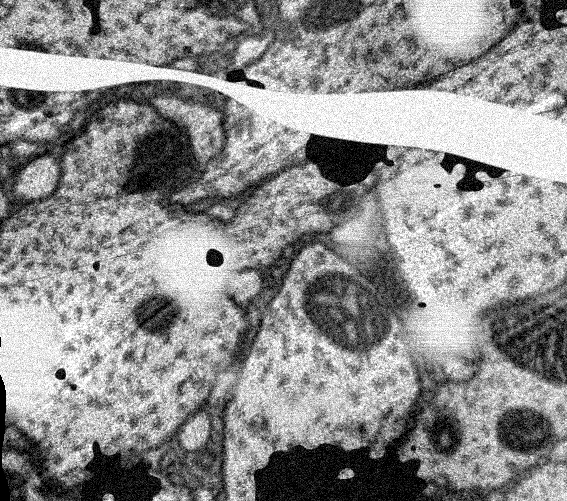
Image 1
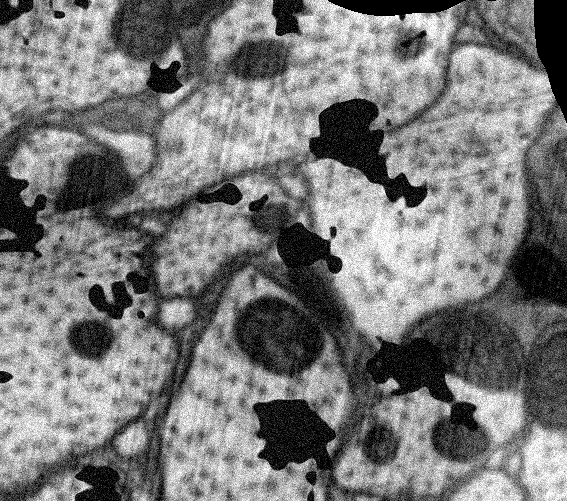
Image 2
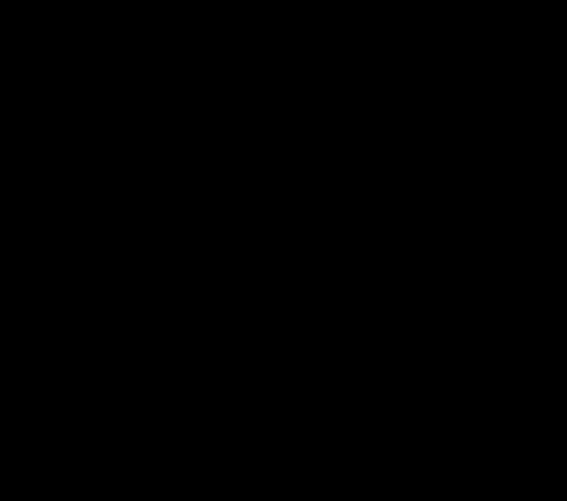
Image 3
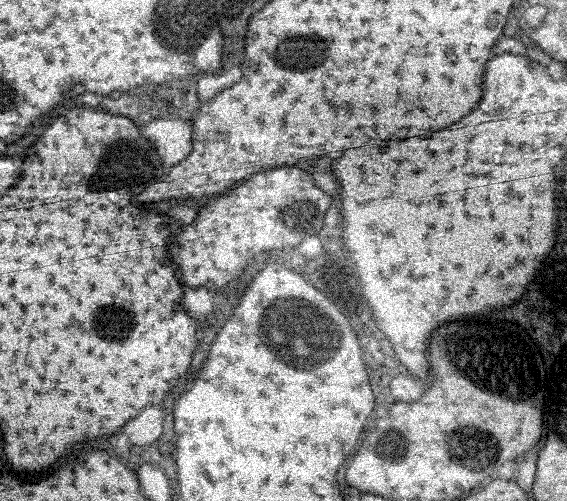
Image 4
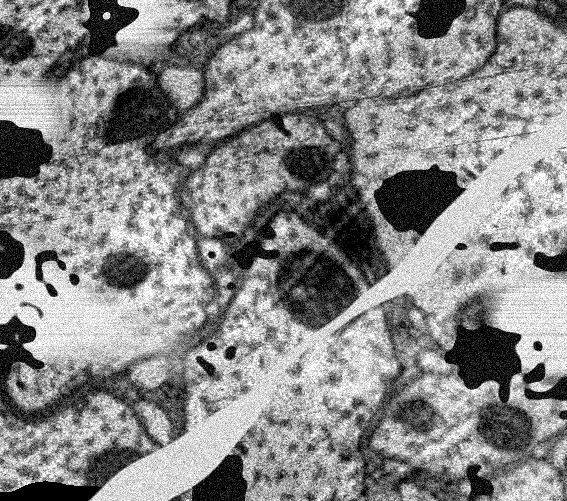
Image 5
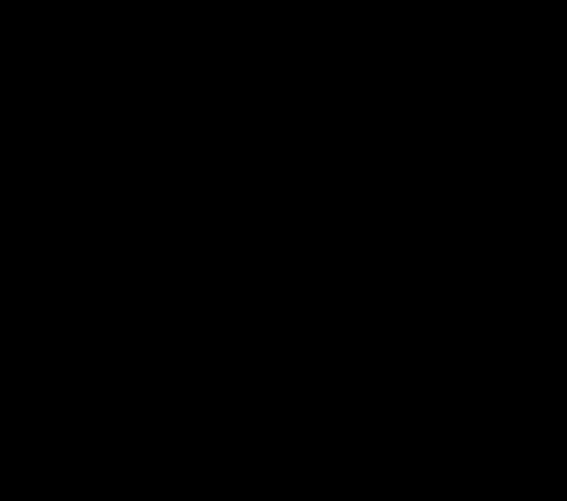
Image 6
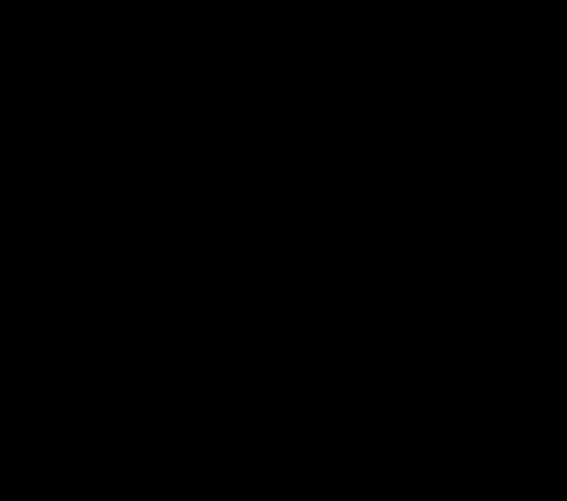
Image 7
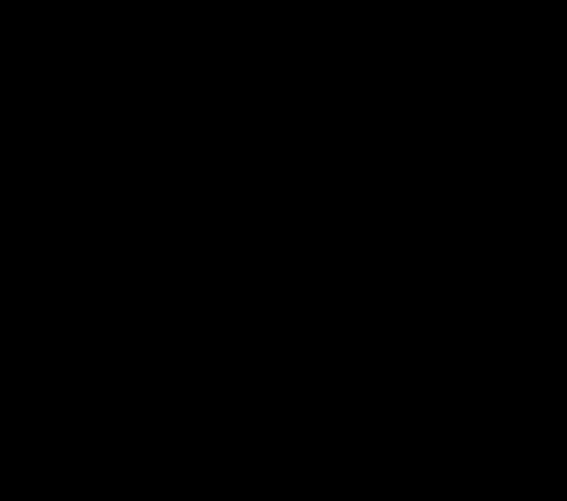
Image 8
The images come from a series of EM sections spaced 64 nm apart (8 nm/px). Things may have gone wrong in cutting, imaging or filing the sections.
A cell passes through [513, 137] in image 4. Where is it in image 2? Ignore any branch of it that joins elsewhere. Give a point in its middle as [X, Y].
[422, 219]

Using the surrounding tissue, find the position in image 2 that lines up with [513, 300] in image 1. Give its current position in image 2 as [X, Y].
[446, 309]

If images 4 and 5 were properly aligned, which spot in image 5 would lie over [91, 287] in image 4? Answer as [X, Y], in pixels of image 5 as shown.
[102, 236]

